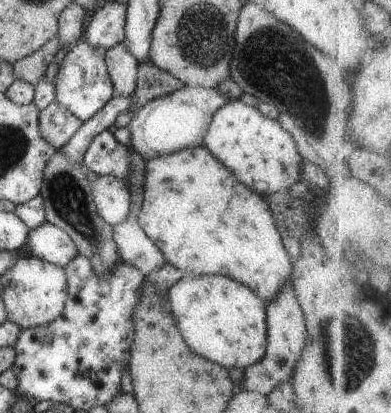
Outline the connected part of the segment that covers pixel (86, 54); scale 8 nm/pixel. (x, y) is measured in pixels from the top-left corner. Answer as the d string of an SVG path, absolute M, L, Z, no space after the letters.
M80 40L71 47L58 66L57 76L53 82L56 86L55 101L62 104L79 120L86 121L91 118L114 97L114 88L106 65L106 52L106 48Z

